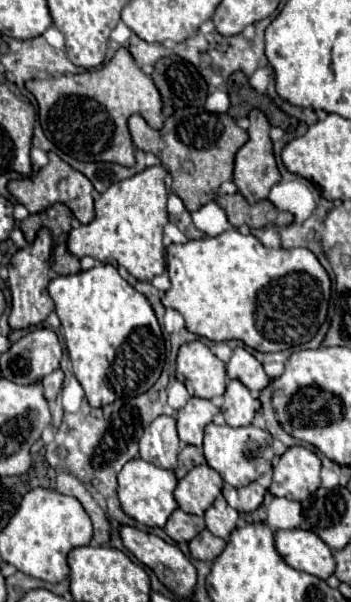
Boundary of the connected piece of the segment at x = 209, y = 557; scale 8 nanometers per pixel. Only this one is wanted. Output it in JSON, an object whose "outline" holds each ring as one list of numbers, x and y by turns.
{"outline":[[207,529,201,531,201,535,197,535,189,543,191,557,197,561,205,561,205,563,211,563,223,549,225,549,225,541,221,537,211,535]]}

